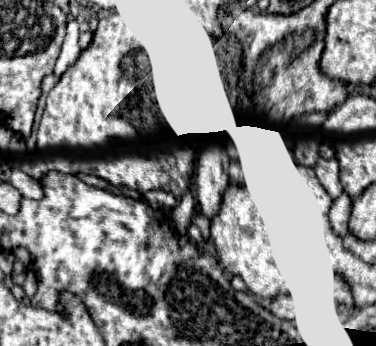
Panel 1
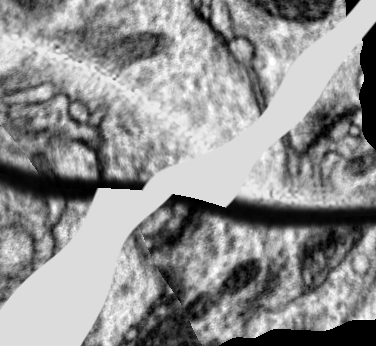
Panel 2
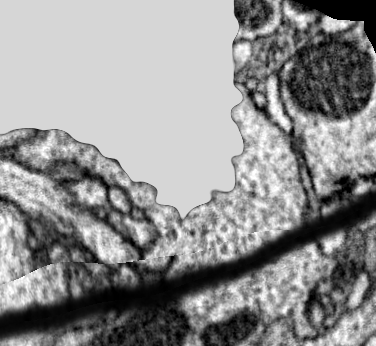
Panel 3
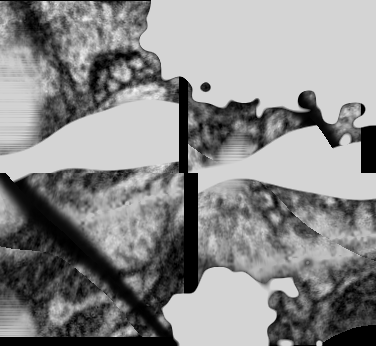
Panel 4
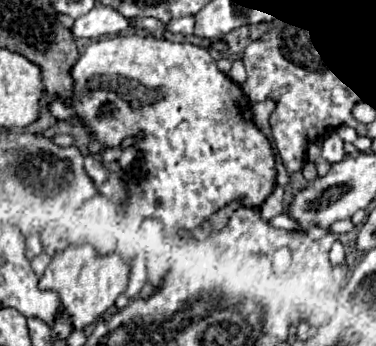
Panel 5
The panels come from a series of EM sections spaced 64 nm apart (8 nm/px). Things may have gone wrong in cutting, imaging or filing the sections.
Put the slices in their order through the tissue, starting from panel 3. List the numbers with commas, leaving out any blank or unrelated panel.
3, 1, 2, 5, 4

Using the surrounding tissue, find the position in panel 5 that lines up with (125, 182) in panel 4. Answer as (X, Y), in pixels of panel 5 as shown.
(327, 213)

